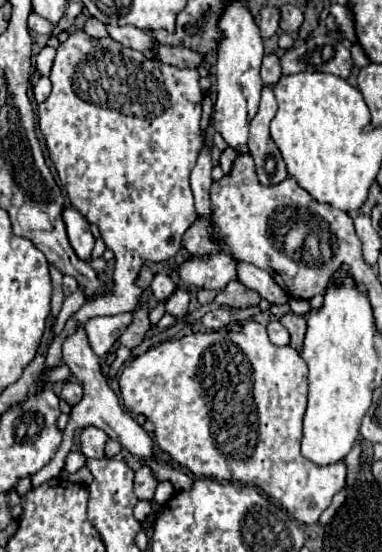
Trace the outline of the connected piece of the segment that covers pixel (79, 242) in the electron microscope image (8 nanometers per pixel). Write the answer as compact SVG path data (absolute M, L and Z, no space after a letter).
M74 207L64 209L64 223L66 223L68 239L70 239L70 245L74 247L74 253L82 261L90 261L90 255L94 249L94 235L90 233L90 223Z

